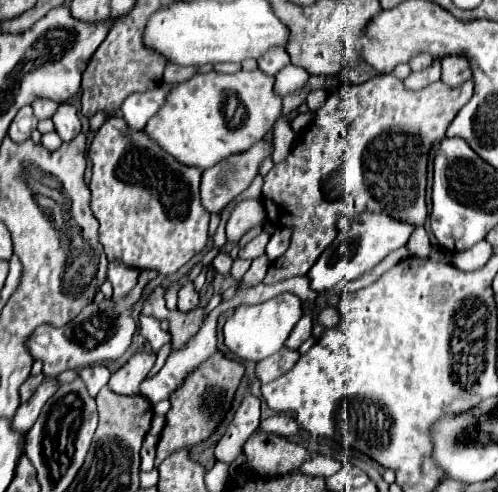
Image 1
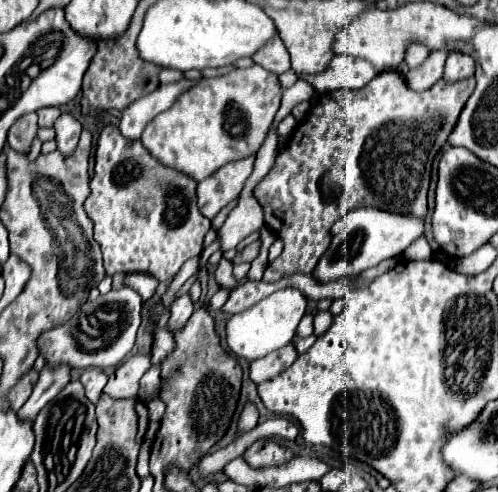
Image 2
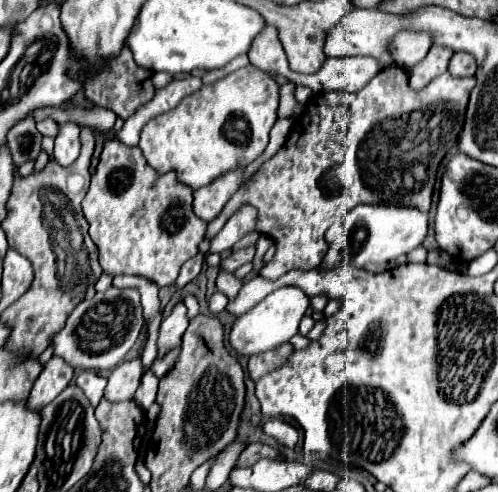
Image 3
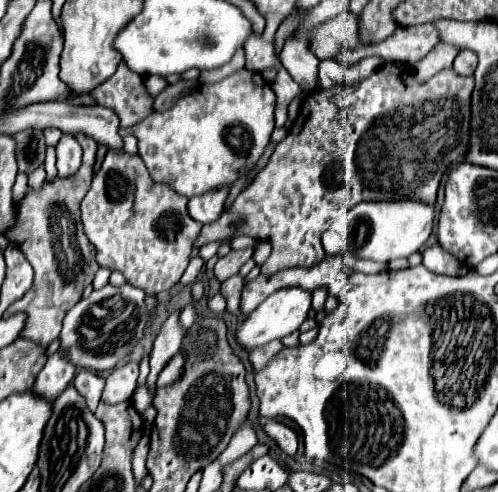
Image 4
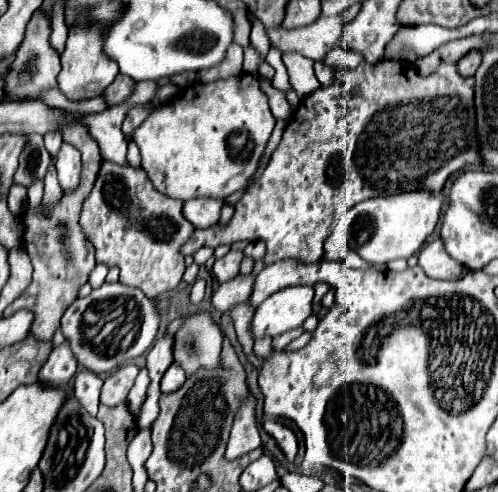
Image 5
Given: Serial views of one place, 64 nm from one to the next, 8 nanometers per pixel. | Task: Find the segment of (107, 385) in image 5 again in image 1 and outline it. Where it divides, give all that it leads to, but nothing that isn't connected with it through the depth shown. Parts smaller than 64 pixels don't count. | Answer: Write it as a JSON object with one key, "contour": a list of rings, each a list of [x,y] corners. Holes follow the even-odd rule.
{"contour":[[[134,354],[120,370],[116,370],[108,382],[108,388],[112,388],[112,392],[116,394],[124,394],[124,396],[132,396],[132,394],[140,394],[140,382],[146,378],[146,374],[150,372],[150,368],[154,366],[156,356],[154,354]]]}

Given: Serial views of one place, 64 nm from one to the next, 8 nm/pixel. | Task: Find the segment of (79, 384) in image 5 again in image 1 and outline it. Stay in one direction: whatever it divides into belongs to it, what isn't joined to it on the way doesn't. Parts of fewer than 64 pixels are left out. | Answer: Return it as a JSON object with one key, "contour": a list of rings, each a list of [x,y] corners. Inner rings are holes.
{"contour":[[[88,366],[88,368],[82,368],[80,378],[84,380],[84,384],[88,388],[88,394],[94,398],[100,392],[100,388],[108,384],[110,370],[106,366]]]}

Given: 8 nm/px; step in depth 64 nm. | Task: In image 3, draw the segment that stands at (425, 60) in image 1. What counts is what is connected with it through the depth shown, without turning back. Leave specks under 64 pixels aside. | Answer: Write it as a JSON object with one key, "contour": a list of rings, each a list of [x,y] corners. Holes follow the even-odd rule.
{"contour":[[[400,30],[398,36],[394,36],[394,40],[390,42],[390,52],[396,58],[396,64],[412,68],[414,64],[426,58],[430,46],[430,34],[424,34],[422,30]]]}

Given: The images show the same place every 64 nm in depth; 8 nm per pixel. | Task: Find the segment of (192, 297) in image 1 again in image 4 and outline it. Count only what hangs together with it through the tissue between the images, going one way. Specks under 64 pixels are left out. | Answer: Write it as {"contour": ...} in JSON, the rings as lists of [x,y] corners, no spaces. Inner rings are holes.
{"contour":[[[178,312],[170,314],[170,318],[164,322],[158,338],[154,340],[154,348],[150,352],[150,374],[148,374],[148,390],[154,396],[156,394],[156,378],[160,370],[168,364],[168,360],[180,350],[180,340],[184,336],[184,328],[178,324]]]}

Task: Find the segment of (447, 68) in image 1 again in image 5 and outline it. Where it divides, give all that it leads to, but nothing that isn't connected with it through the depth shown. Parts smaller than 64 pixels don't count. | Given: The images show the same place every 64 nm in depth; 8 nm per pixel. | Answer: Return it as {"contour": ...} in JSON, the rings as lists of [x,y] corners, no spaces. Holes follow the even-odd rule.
{"contour":[[[472,50],[472,52],[468,52],[456,66],[458,66],[458,72],[460,72],[462,76],[474,76],[476,70],[478,70],[478,66],[480,66],[480,62],[482,62],[482,52]]]}

